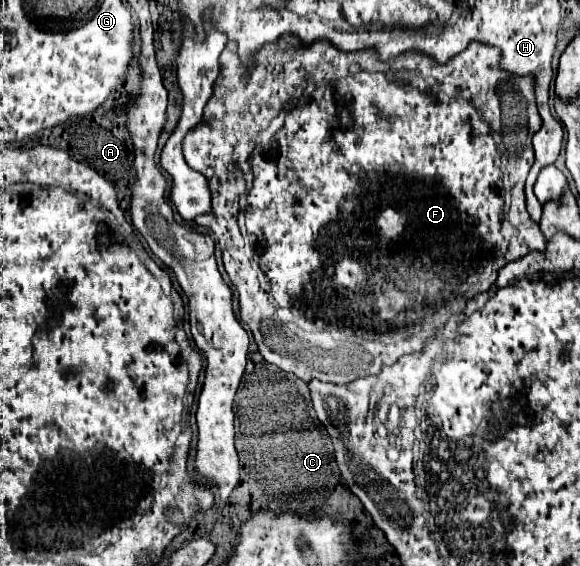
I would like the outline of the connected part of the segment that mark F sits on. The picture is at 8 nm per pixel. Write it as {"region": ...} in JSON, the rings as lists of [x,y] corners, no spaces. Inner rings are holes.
{"region":[[[287,34],[287,36],[281,36],[279,42],[267,44],[257,52],[257,66],[253,70],[253,78],[251,74],[247,76],[245,66],[241,66],[237,58],[235,42],[227,42],[219,62],[221,62],[221,72],[213,86],[213,96],[205,106],[203,122],[185,136],[183,152],[185,152],[187,164],[207,176],[211,196],[213,196],[211,212],[197,216],[195,222],[199,226],[205,226],[209,232],[217,234],[217,240],[223,252],[225,270],[239,292],[241,320],[253,332],[255,342],[259,346],[259,354],[267,362],[279,366],[285,372],[295,374],[305,382],[309,382],[311,378],[317,378],[323,382],[343,384],[359,376],[371,376],[371,374],[377,374],[385,364],[395,364],[401,356],[419,350],[429,338],[435,336],[435,330],[441,328],[451,314],[459,314],[465,308],[465,302],[469,298],[491,288],[491,284],[497,278],[495,270],[509,262],[507,252],[503,250],[503,236],[501,236],[501,214],[505,210],[505,200],[513,200],[511,186],[517,184],[517,176],[525,174],[525,170],[511,170],[515,174],[509,174],[499,166],[501,158],[499,158],[499,150],[495,150],[495,142],[491,134],[493,132],[503,134],[503,142],[509,140],[509,146],[513,148],[513,152],[509,150],[509,154],[511,156],[515,154],[515,158],[511,158],[513,162],[517,160],[517,164],[523,164],[523,160],[527,158],[533,160],[533,156],[529,154],[529,150],[533,150],[531,136],[539,130],[541,118],[533,100],[531,76],[505,74],[503,70],[499,70],[499,50],[485,44],[477,44],[477,42],[465,48],[465,52],[457,54],[445,66],[437,66],[435,60],[417,52],[405,52],[389,62],[381,62],[371,50],[341,52],[333,48],[327,40],[317,40],[311,46],[303,46],[297,36]],[[281,116],[285,116],[283,124],[273,126],[273,118],[281,118]],[[385,208],[395,208],[399,214],[407,216],[405,230],[393,240],[383,240],[375,228],[375,218]],[[239,212],[245,214],[245,230],[247,230],[245,236],[241,236],[239,232],[239,224],[237,224]],[[255,246],[259,246],[259,270],[263,270],[263,288],[259,280],[253,280],[251,262],[255,262]],[[341,346],[345,348],[345,356],[319,356],[321,350],[333,350]]]}

